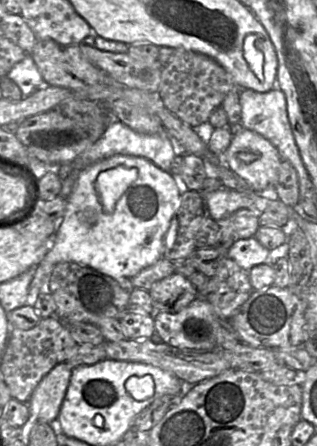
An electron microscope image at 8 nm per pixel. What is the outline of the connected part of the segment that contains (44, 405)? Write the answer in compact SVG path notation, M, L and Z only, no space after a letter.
M60 363L42 378L27 403L29 417L35 416L47 424L57 420L71 373L72 368L67 363Z

